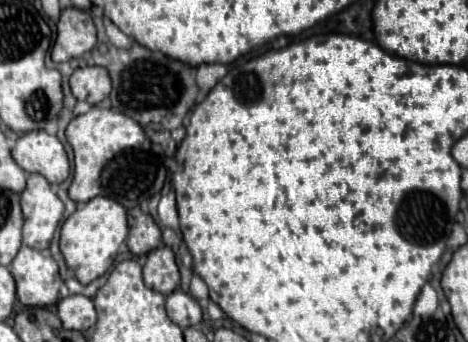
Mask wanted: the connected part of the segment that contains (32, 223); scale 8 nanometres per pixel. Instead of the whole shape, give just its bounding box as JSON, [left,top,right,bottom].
[20,173,64,251]

